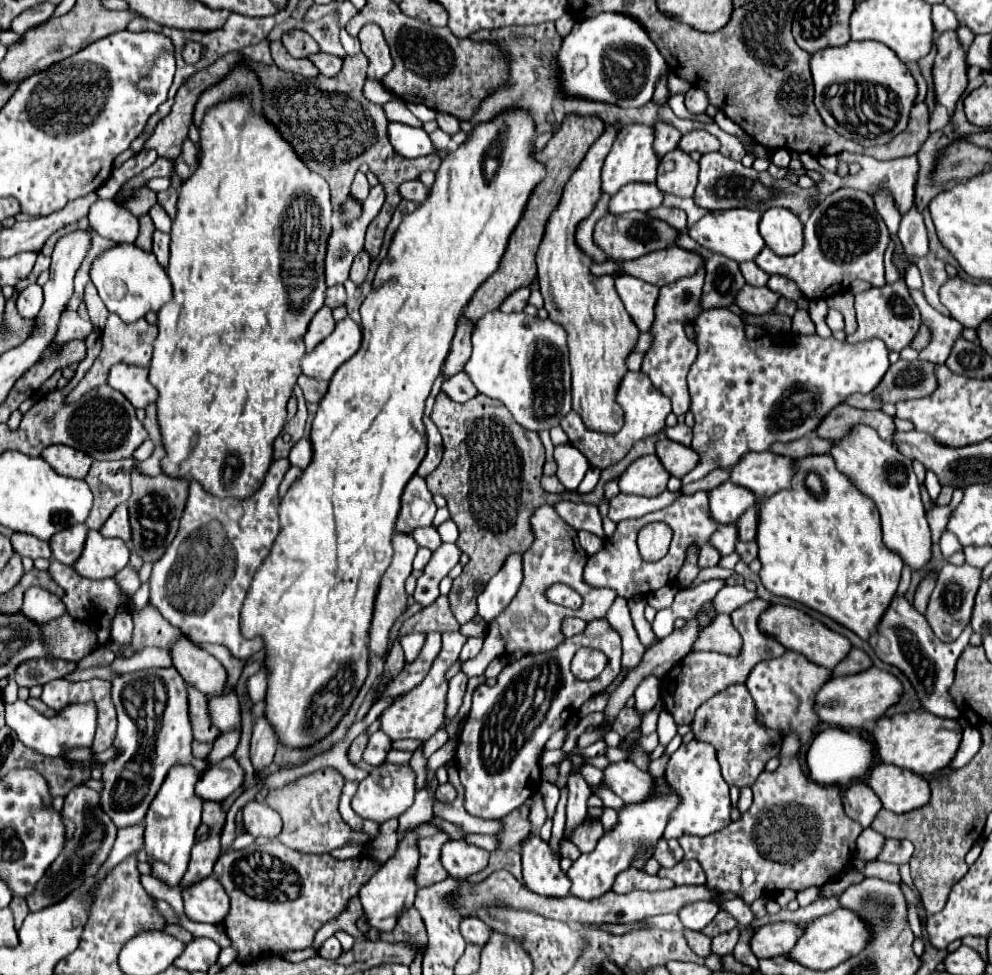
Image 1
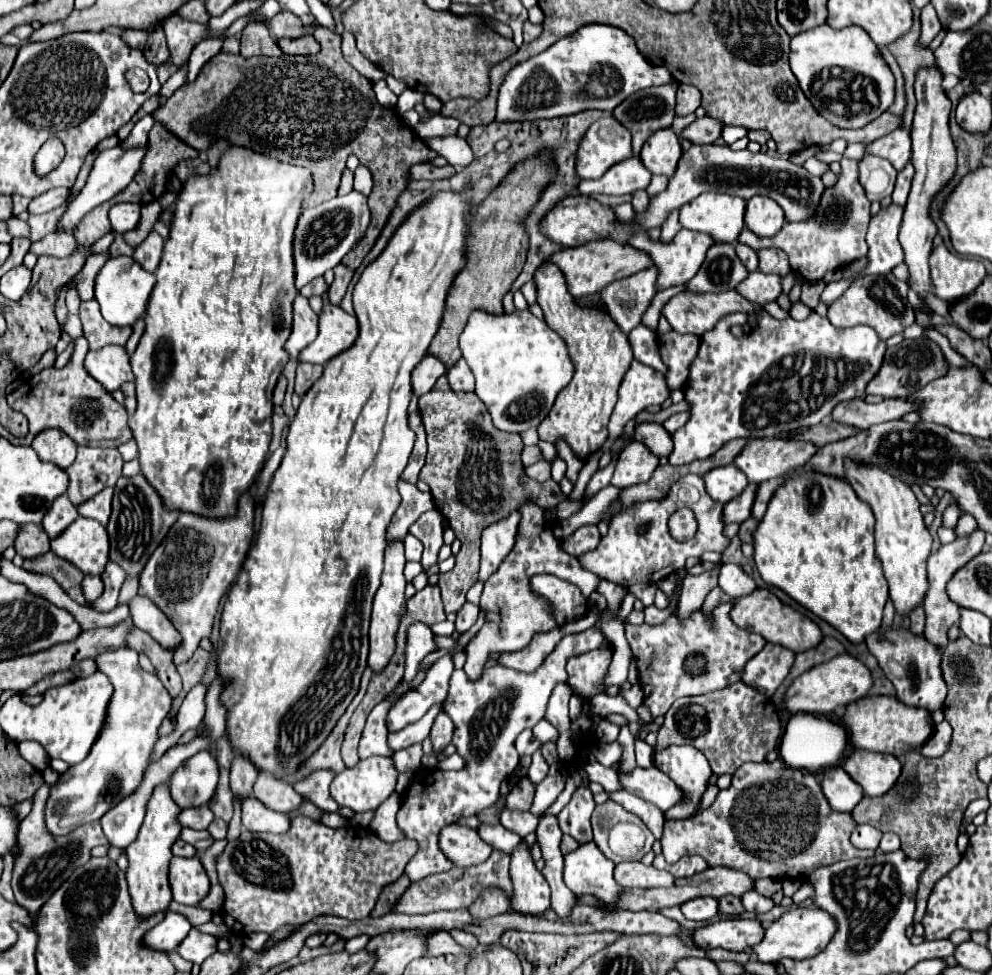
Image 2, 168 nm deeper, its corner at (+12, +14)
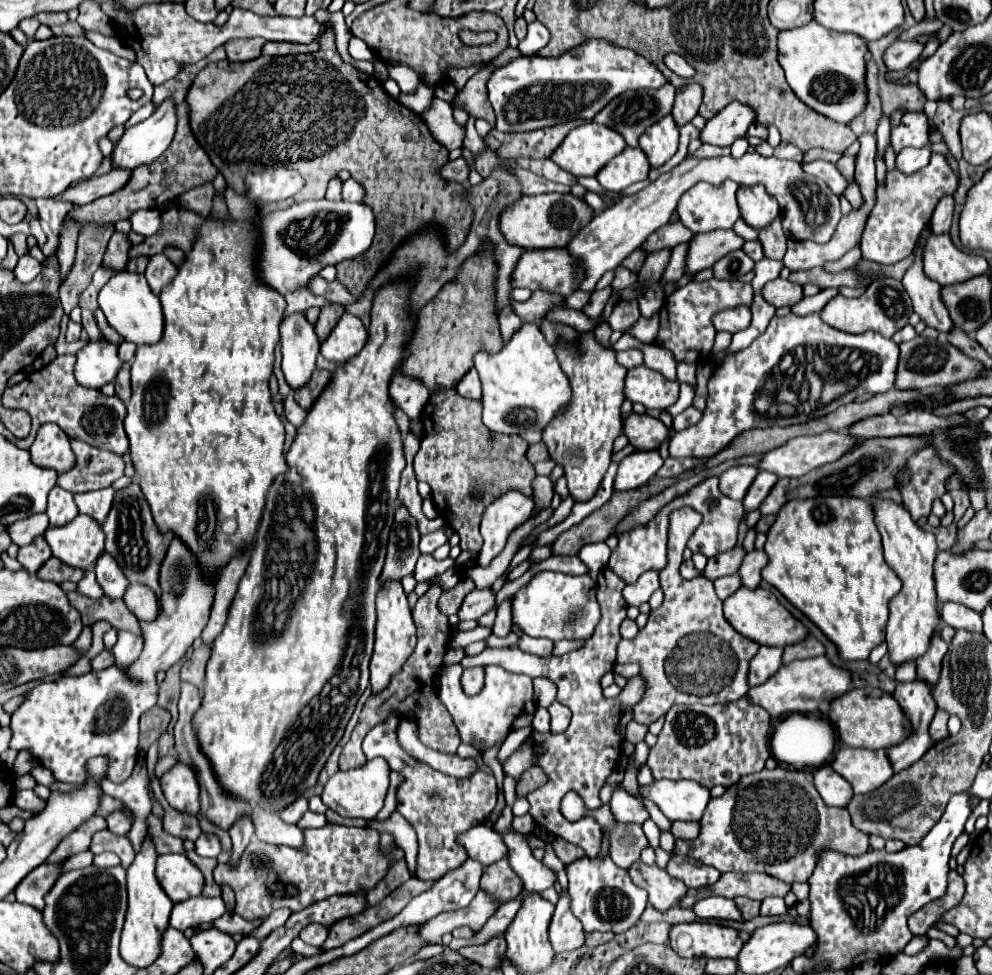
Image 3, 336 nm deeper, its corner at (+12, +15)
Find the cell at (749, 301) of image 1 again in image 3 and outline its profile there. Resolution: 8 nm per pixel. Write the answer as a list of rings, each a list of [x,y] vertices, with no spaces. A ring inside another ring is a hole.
[[[775,278],[775,280],[767,282],[761,288],[761,296],[769,304],[779,308],[779,306],[793,306],[793,304],[797,304],[803,298],[803,290],[801,290],[799,284],[793,284],[793,282],[783,280],[783,278]]]

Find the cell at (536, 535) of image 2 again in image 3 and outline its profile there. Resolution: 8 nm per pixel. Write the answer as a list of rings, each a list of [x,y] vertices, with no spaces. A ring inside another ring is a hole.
[[[475,666],[475,668],[467,668],[461,676],[461,684],[463,690],[467,694],[477,694],[483,688],[483,678],[485,678],[485,666]]]

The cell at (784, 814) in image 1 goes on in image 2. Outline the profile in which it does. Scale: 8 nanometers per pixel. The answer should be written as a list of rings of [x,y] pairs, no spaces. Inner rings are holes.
[[[781,759],[773,763],[743,763],[735,773],[729,789],[719,791],[717,799],[703,813],[683,819],[667,821],[663,831],[663,857],[667,863],[677,863],[685,855],[703,857],[709,867],[729,867],[751,875],[753,879],[777,877],[777,879],[805,879],[809,873],[823,865],[851,857],[871,857],[873,851],[857,849],[851,845],[849,837],[855,829],[851,813],[833,811],[827,803],[821,785],[815,775],[803,773],[799,769],[789,769]]]

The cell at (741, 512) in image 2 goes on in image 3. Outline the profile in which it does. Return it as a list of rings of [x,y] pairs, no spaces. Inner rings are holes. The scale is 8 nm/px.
[[[759,472],[757,478],[753,480],[753,484],[749,486],[745,498],[743,498],[743,508],[745,512],[757,510],[759,504],[763,502],[763,498],[769,494],[769,490],[773,488],[773,484],[777,482],[777,476],[771,472]]]

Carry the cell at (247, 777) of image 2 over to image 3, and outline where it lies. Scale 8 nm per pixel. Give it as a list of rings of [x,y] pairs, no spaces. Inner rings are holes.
[[[245,814],[239,816],[239,818],[235,820],[235,824],[231,826],[229,836],[231,836],[231,840],[233,840],[233,856],[231,856],[231,860],[237,862],[239,856],[243,854],[243,850],[247,848],[251,836],[253,836],[253,822],[251,822],[251,818],[247,818]]]

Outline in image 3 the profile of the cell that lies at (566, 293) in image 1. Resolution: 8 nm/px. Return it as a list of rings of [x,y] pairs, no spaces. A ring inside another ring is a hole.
[[[581,332],[577,340],[579,342],[573,342],[571,346],[571,342],[559,338],[553,346],[559,364],[571,382],[573,396],[569,404],[545,426],[543,442],[551,460],[563,466],[573,500],[585,502],[599,488],[605,468],[611,464],[613,442],[623,428],[619,408],[625,400],[623,382],[627,368],[617,362],[617,352],[613,348],[597,342],[593,332]]]

